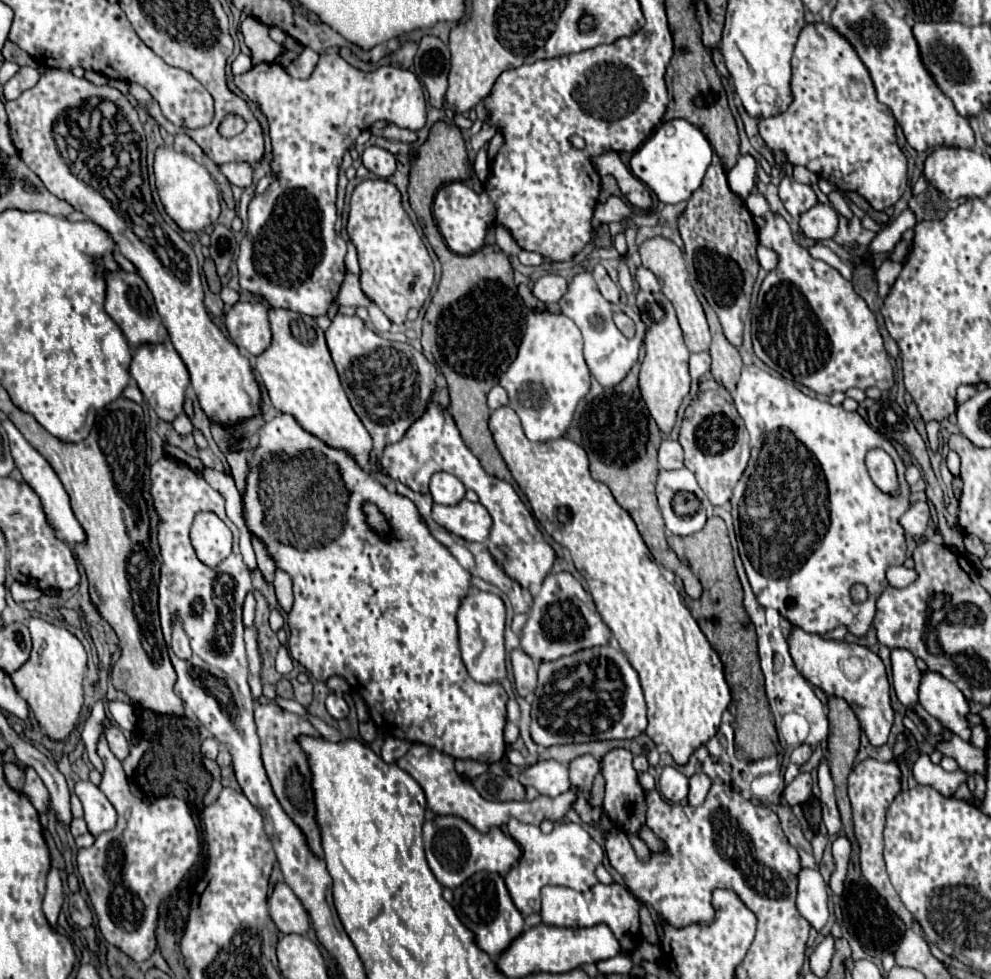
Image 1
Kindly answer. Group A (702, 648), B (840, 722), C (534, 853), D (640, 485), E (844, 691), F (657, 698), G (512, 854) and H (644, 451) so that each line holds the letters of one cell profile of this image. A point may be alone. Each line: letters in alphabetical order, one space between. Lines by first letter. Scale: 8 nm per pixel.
A F
B
C
D H
E
G

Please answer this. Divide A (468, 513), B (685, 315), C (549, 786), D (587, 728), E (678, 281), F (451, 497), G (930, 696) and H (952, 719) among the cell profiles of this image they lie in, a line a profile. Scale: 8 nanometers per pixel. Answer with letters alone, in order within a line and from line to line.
A
B E
C
D
F
G H

